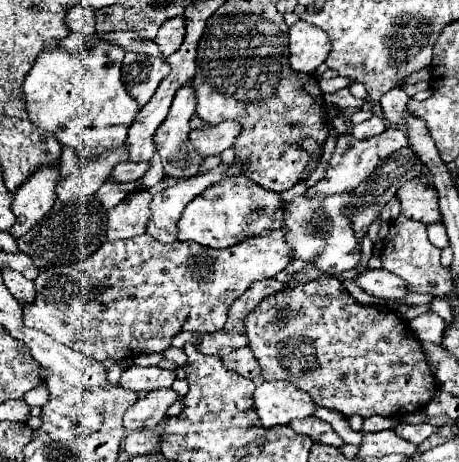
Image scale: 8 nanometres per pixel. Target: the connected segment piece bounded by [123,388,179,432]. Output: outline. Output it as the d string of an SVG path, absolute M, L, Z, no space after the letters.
M173 388L153 390L145 398L139 398L133 406L127 408L123 416L123 426L127 432L155 428L159 422L167 418L167 410L173 402L179 400L179 394Z

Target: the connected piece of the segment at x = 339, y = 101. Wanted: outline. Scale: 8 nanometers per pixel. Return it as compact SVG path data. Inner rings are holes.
M343 88L343 90L339 90L339 92L335 92L335 94L325 94L325 102L327 104L335 104L337 108L351 108L351 106L363 106L363 98L355 98L351 92L349 92L349 88Z

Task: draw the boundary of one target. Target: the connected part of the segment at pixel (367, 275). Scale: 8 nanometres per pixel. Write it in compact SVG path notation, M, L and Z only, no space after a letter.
M363 270L359 276L353 278L353 282L359 284L367 294L385 300L403 298L407 294L405 284L387 270Z

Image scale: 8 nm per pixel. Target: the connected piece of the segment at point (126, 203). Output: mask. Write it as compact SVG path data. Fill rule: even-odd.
M127 196L115 208L107 210L107 238L133 238L145 234L151 196Z

